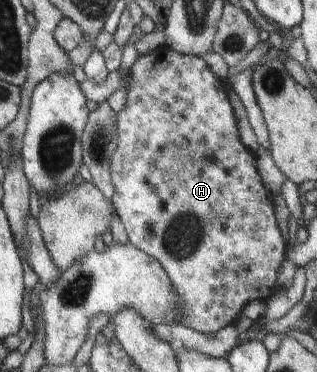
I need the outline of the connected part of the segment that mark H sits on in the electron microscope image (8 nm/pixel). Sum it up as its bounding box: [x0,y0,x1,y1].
[110,48,287,334]

